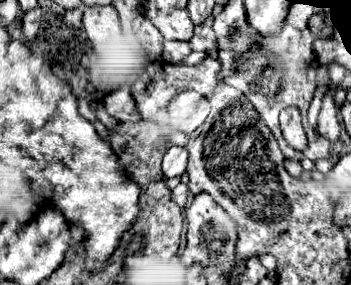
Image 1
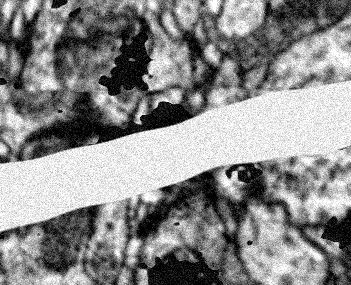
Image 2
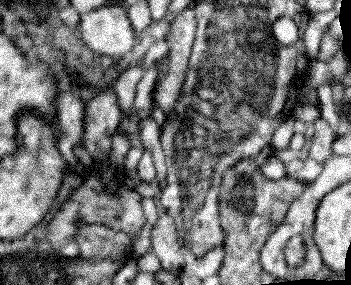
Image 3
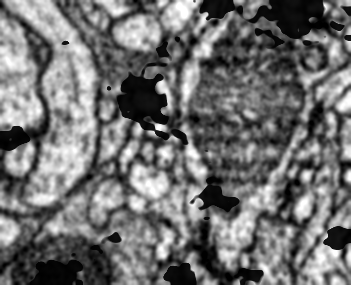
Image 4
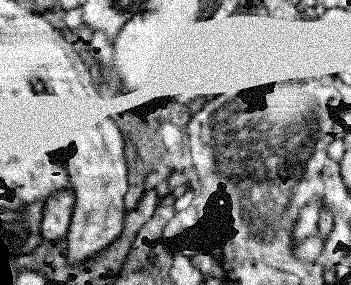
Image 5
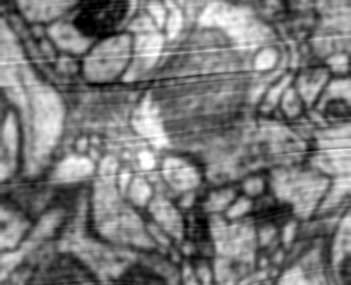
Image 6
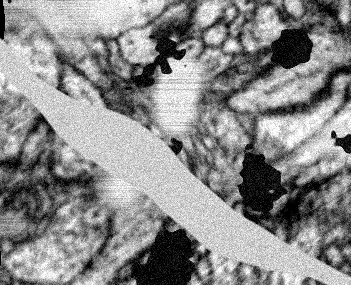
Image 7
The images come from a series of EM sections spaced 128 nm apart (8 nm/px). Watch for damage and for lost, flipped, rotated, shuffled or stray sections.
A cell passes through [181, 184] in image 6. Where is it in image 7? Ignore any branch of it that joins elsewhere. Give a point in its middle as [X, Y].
[277, 134]

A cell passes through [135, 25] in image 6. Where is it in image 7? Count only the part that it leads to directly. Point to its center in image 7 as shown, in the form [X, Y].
[211, 64]

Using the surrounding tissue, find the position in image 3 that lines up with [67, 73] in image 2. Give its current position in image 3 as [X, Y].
[268, 60]

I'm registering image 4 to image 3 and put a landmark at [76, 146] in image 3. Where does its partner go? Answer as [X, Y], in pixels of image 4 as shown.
[109, 131]

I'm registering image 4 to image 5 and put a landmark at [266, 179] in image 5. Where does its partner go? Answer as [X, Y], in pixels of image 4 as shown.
[242, 137]

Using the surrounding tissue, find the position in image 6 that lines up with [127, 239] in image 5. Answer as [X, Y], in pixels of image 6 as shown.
[77, 194]

